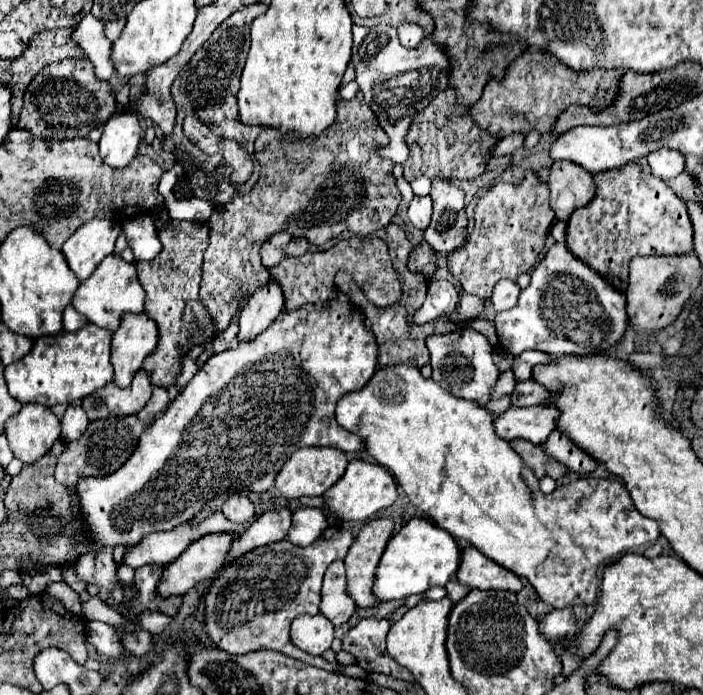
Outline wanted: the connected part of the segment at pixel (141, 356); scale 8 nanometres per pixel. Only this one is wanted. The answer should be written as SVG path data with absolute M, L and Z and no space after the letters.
M125 314L119 330L113 334L111 364L115 370L113 382L127 388L139 372L143 360L157 348L157 326L147 314Z

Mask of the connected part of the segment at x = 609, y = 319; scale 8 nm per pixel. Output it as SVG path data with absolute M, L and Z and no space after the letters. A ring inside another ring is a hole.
M555 242L545 258L531 272L529 288L521 290L519 302L515 308L499 312L495 316L495 328L499 344L513 356L519 356L525 350L541 350L551 356L589 356L589 354L607 354L623 338L627 330L627 300L625 294L611 288L595 270L583 264L573 256L565 244Z

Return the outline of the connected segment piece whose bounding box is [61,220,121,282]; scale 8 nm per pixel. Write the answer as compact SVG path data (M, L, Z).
M91 220L67 238L61 252L65 254L69 268L81 282L87 280L87 276L91 276L91 272L105 256L113 254L119 232L121 226L117 222Z

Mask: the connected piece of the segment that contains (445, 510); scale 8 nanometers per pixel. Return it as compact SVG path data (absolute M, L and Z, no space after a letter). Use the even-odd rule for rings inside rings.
M397 364L377 370L363 390L341 396L335 408L335 420L341 428L353 428L355 434L363 438L367 454L395 476L409 502L419 508L427 520L445 528L453 538L467 540L503 568L527 578L539 598L553 608L595 604L599 566L619 552L629 550L633 544L653 542L661 534L655 520L635 510L627 488L619 480L581 478L557 486L551 494L543 494L537 488L537 478L523 464L521 456L515 454L509 442L495 434L491 414L475 402L451 396L451 392L439 388L437 382L425 380L415 364Z

